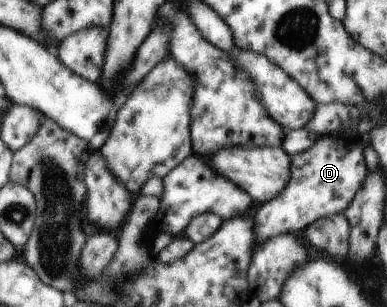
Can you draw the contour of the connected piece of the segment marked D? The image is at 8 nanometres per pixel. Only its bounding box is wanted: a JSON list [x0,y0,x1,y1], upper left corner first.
[252,131,370,248]

